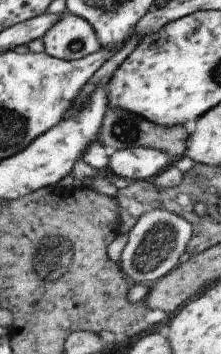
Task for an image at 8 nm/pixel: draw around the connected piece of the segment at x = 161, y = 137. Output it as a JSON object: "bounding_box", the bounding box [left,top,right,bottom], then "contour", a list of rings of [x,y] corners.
{"bounding_box":[100,108,190,160],"contour":[[[108,108],[108,113],[105,117],[100,137],[100,141],[106,147],[111,147],[116,150],[126,150],[132,147],[146,146],[162,150],[175,160],[176,158],[185,156],[187,153],[190,133],[186,130],[186,126],[161,126],[154,122],[149,122],[144,116],[133,114],[130,110]]]}

